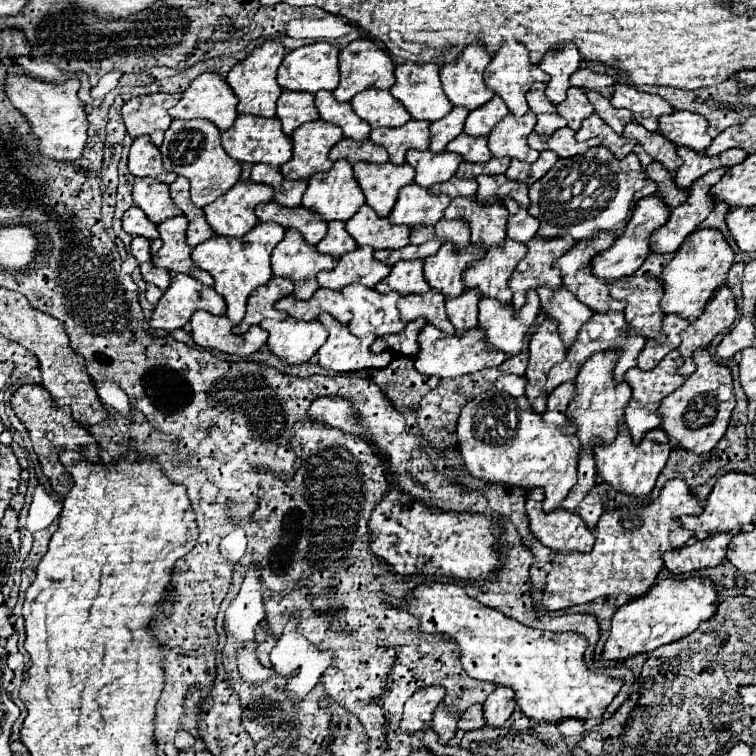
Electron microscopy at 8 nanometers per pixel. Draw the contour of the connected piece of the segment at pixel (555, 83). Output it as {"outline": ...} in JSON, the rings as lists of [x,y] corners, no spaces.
{"outline":[[[560,44],[544,56],[538,64],[540,70],[550,74],[550,82],[546,86],[546,96],[552,104],[560,104],[566,98],[566,90],[570,88],[568,78],[580,68],[580,54],[574,44]]]}

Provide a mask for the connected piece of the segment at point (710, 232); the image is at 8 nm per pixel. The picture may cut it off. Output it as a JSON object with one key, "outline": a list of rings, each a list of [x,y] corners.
{"outline":[[[714,228],[694,230],[688,240],[678,248],[674,258],[664,266],[662,272],[662,284],[664,284],[664,296],[660,302],[660,308],[664,314],[674,314],[686,320],[698,318],[710,300],[710,296],[724,284],[728,268],[732,266],[734,252],[724,240],[724,236]]]}

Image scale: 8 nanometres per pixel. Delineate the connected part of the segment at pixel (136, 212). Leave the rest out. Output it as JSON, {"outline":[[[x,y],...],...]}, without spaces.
{"outline":[[[132,206],[132,208],[128,208],[124,212],[124,216],[122,216],[122,228],[128,234],[132,234],[132,236],[144,236],[148,240],[158,238],[156,224],[152,224],[138,206]]]}

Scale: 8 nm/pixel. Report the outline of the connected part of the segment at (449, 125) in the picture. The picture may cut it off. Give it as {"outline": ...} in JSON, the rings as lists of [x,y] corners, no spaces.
{"outline":[[[452,108],[450,114],[446,114],[442,120],[436,120],[430,126],[430,148],[428,150],[434,154],[444,152],[446,144],[462,134],[466,116],[468,116],[466,108]]]}

